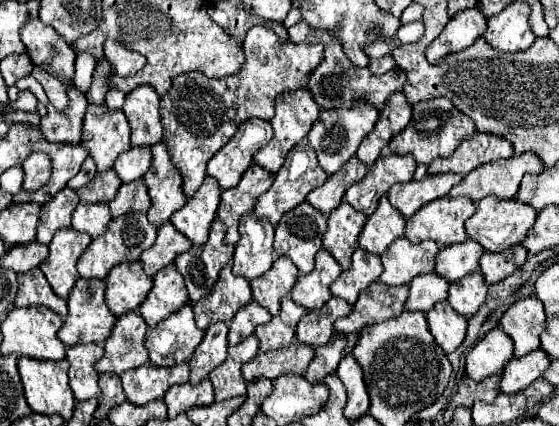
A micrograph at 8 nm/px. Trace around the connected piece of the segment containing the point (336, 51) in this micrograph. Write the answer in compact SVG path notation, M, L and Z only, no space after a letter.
M299 21L297 25L293 25L289 29L289 39L293 43L321 43L325 47L325 55L323 61L317 65L317 69L309 75L307 81L307 91L311 93L313 101L321 107L321 109L335 109L335 107L353 107L359 101L367 101L369 105L373 105L379 113L383 111L383 107L387 105L389 95L403 91L403 85L407 81L407 75L403 69L395 69L395 71L387 71L385 75L373 75L367 67L355 67L351 61L347 61L339 41L335 41L335 37L331 37L331 33L319 33L319 29L311 29L305 21Z

